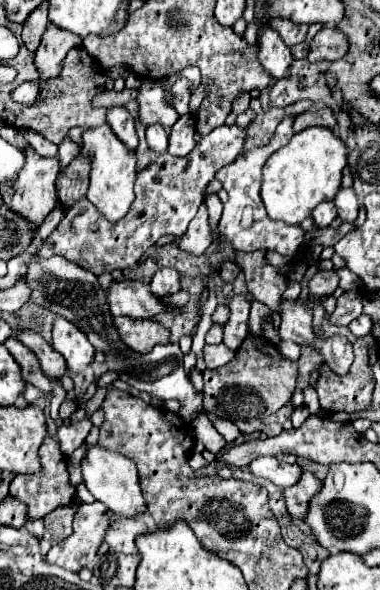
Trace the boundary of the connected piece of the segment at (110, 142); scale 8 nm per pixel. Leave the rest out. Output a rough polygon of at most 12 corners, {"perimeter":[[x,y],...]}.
{"perimeter":[[88,128],[86,198],[108,222],[134,202],[136,156],[112,128]]}

